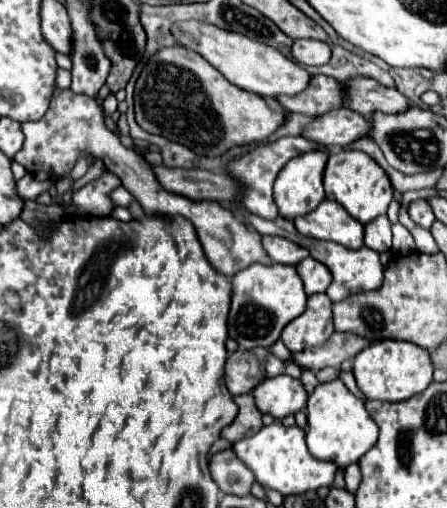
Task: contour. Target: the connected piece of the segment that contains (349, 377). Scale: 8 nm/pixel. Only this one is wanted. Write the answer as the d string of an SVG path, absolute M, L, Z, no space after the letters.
M341 370L340 379L356 397L360 398L361 400L365 400L364 395L361 393L361 391L357 387L357 384L352 372L345 372Z

